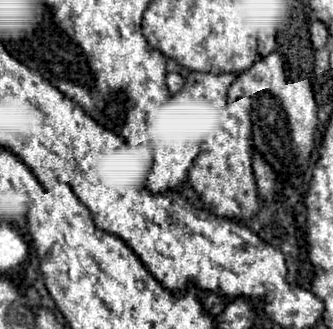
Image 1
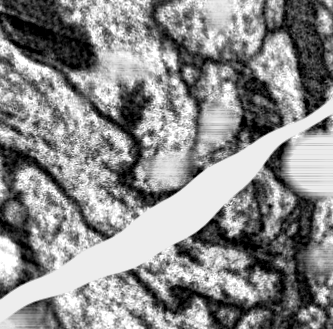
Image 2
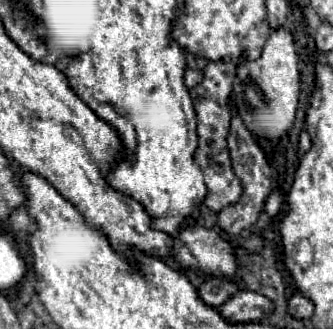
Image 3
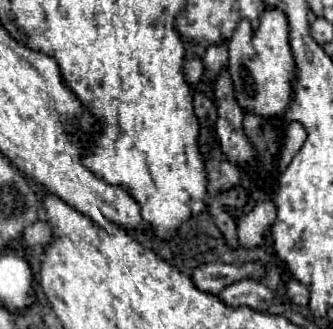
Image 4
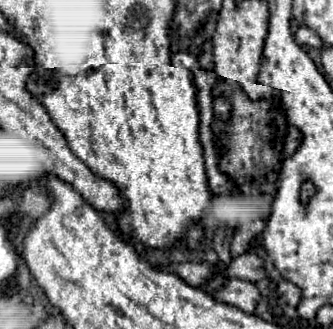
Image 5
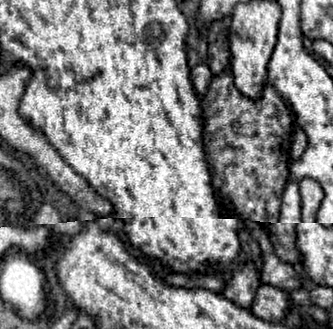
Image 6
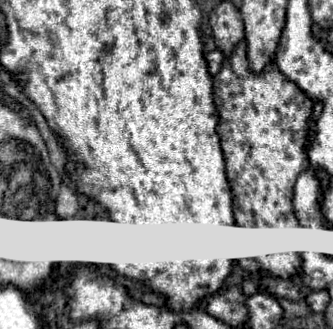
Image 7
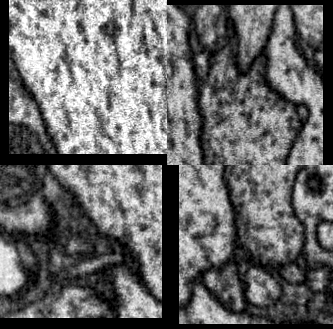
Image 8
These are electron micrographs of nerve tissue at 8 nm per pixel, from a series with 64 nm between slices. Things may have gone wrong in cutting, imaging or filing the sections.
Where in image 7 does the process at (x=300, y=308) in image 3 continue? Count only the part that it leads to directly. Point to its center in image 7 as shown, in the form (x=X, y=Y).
(x=318, y=300)

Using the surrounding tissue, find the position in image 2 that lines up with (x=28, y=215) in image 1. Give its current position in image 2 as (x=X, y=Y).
(x=20, y=217)

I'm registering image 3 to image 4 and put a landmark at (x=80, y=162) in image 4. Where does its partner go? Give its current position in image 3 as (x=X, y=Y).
(x=86, y=172)

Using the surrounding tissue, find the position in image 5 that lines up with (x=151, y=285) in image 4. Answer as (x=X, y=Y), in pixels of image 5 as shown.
(x=140, y=280)

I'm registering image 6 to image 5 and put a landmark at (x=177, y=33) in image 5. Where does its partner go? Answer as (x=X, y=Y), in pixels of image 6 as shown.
(x=191, y=48)

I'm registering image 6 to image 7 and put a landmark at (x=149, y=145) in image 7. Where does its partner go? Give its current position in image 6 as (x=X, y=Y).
(x=139, y=154)

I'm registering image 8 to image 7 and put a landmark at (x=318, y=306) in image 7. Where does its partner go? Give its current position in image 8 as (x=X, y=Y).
(x=311, y=289)

